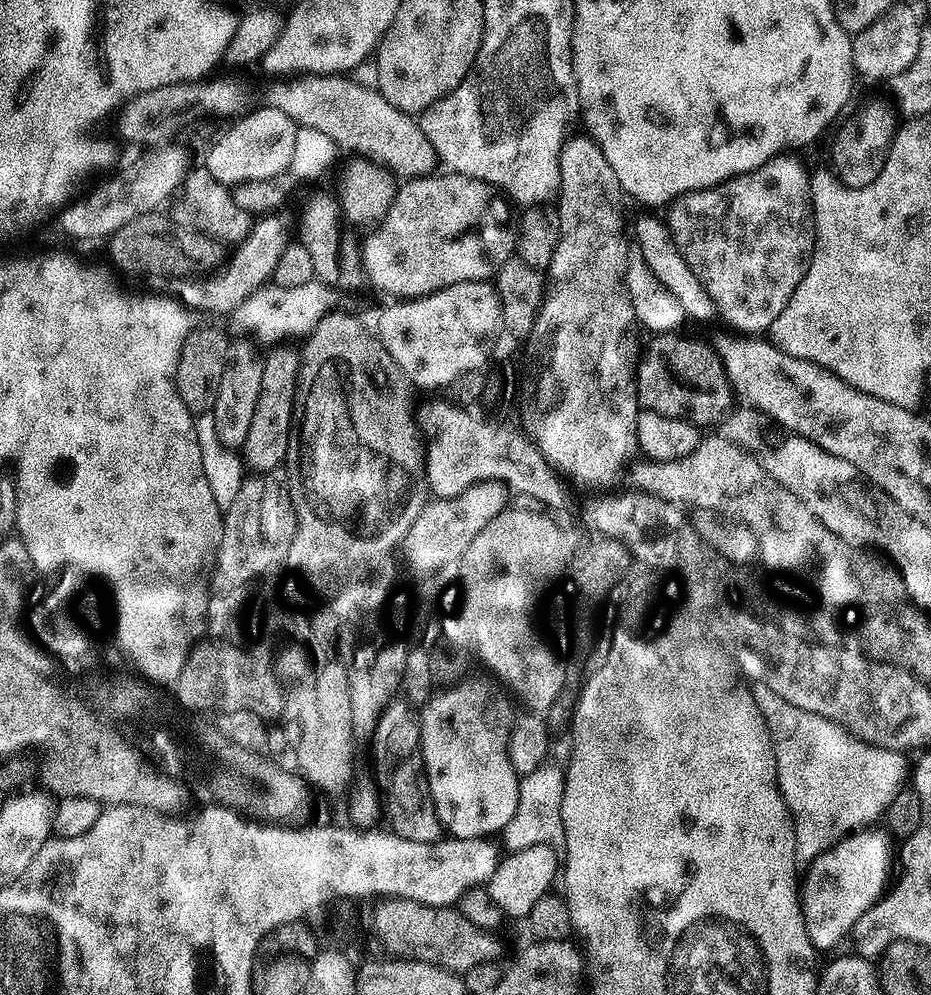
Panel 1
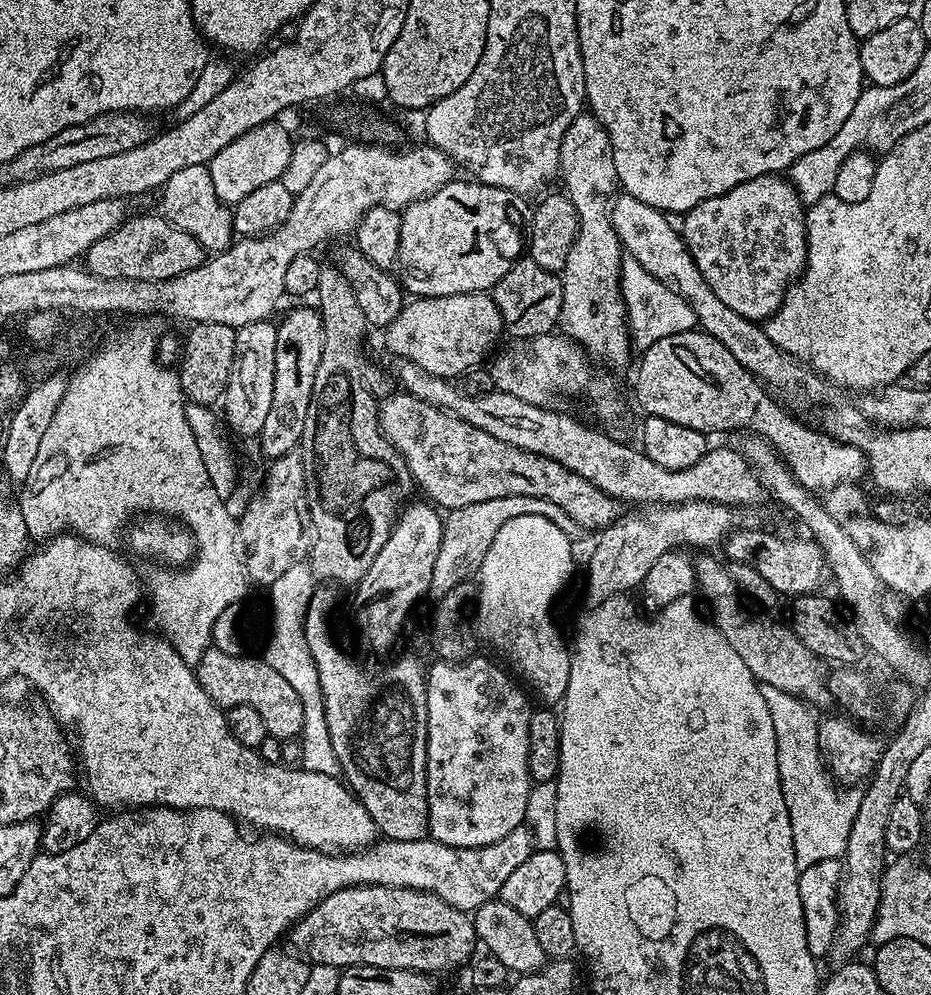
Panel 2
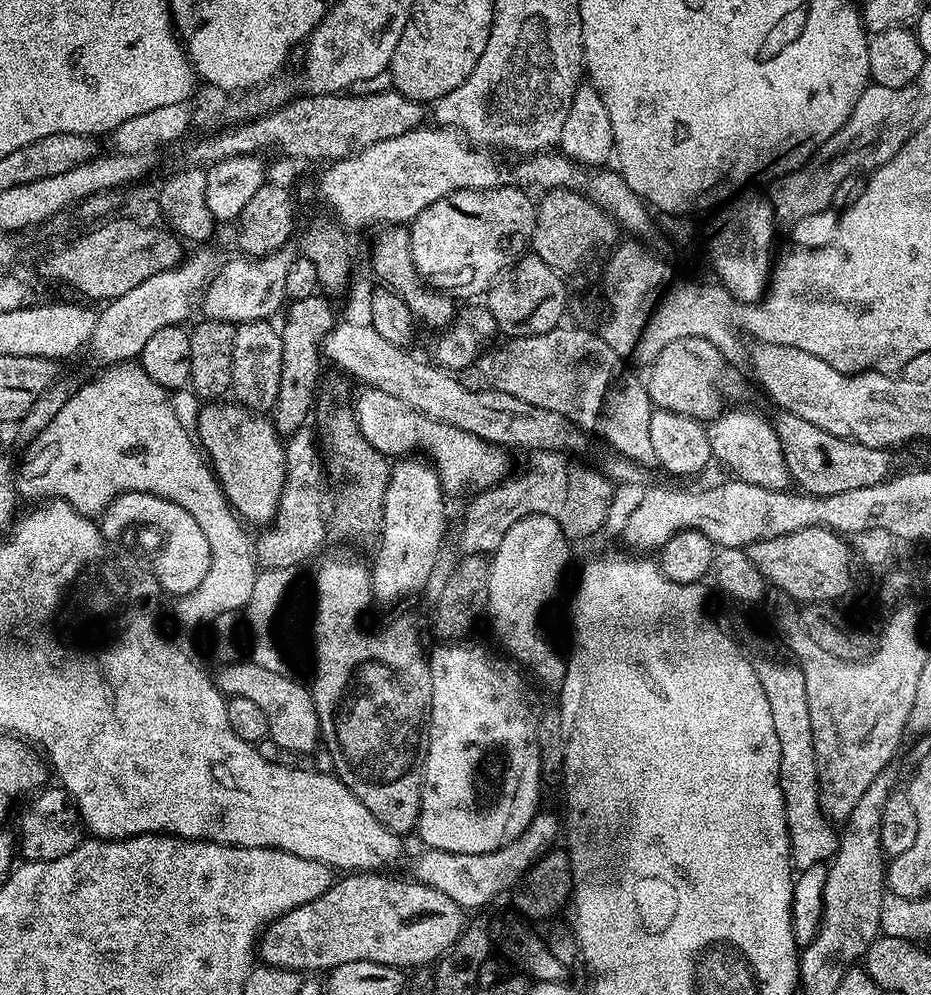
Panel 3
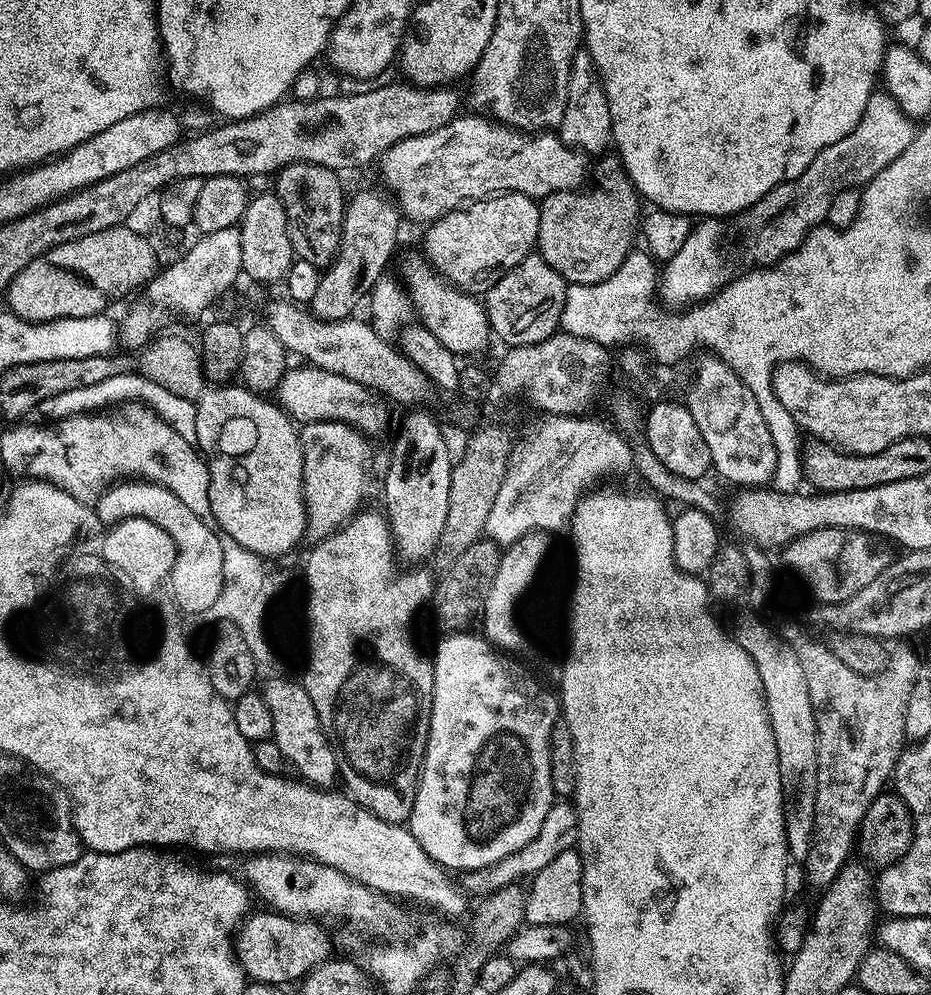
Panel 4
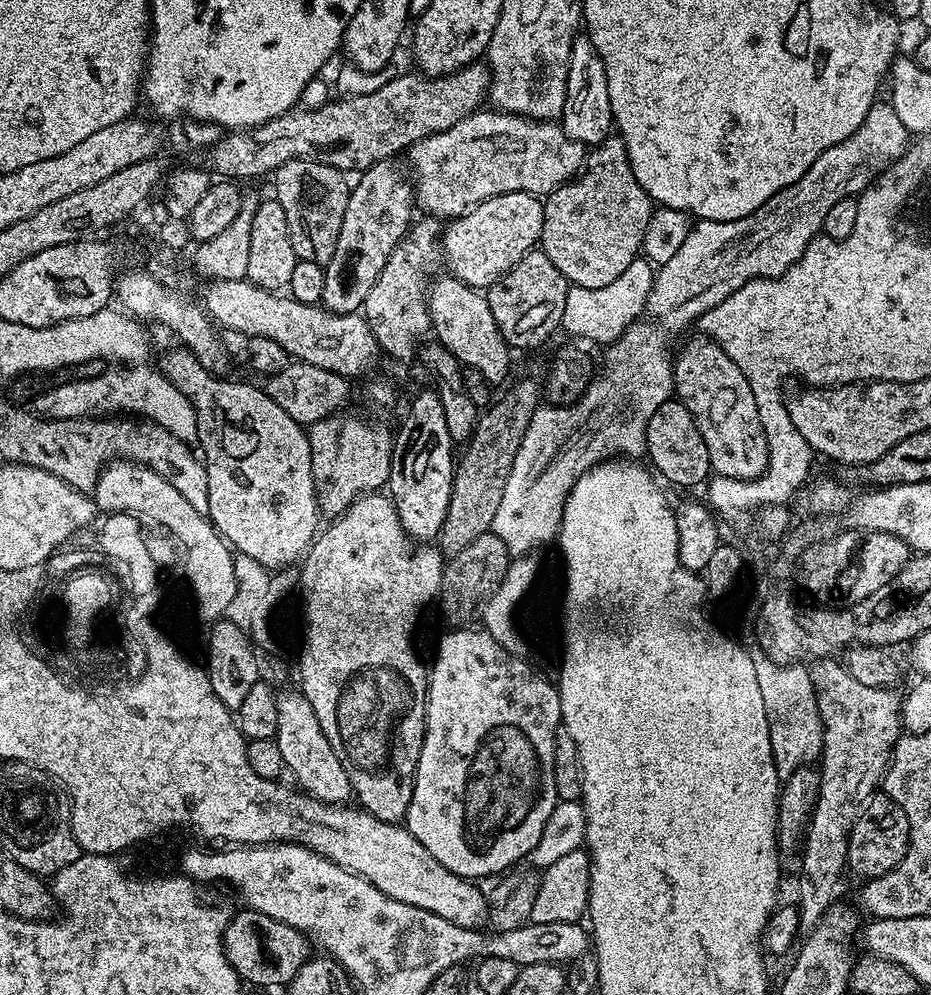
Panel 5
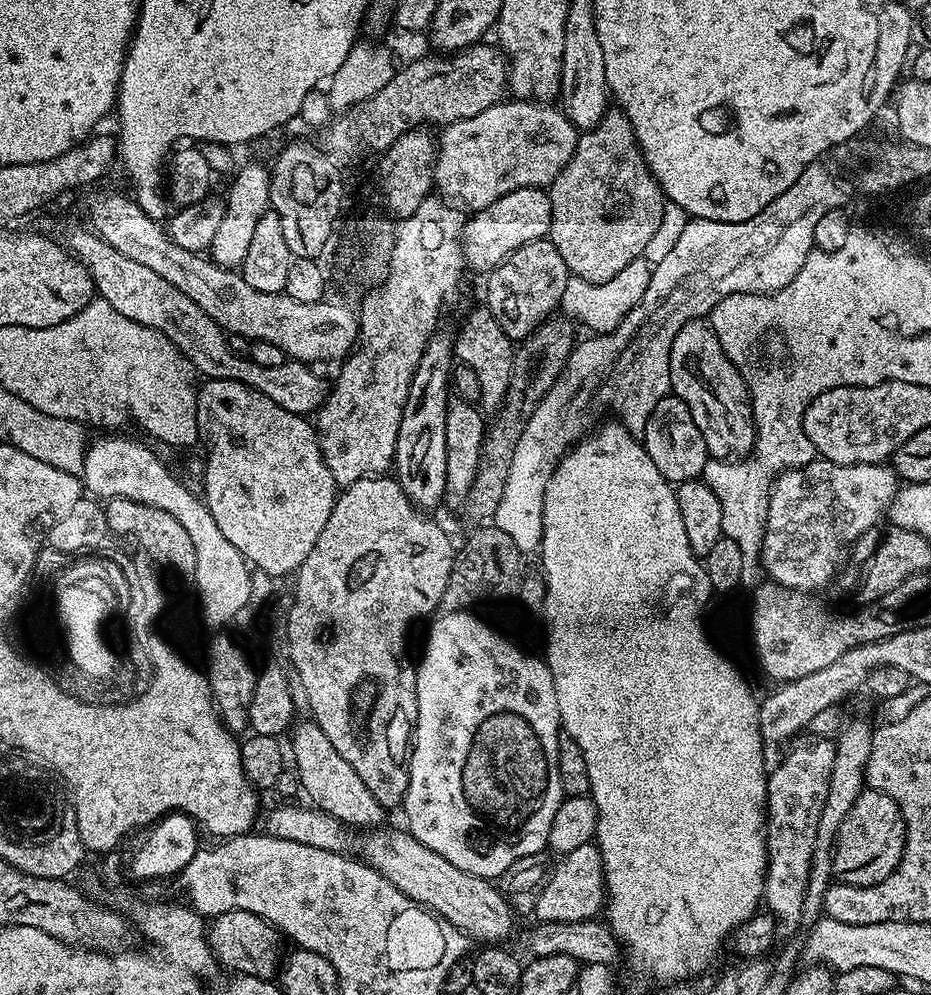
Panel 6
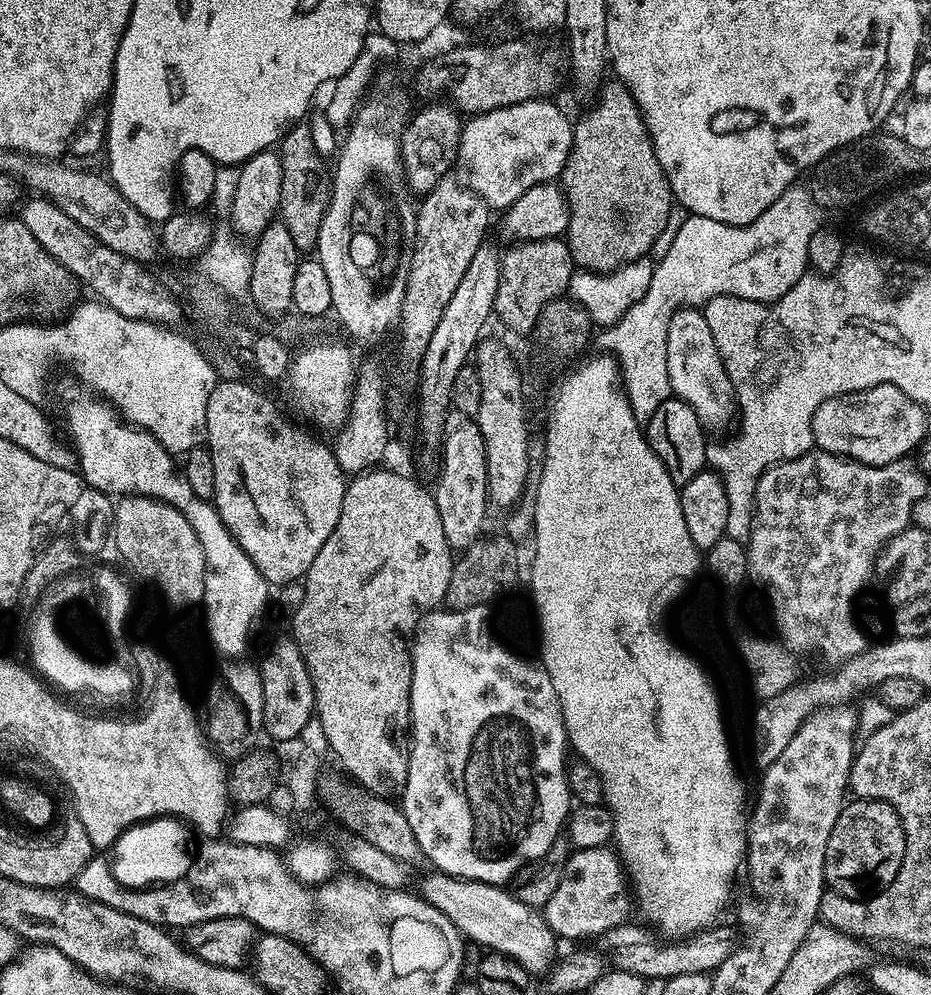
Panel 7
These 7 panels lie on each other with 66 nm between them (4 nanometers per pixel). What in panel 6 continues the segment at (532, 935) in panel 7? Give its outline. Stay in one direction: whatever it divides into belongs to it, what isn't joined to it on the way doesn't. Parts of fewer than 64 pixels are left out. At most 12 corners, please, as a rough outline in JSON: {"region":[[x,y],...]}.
{"region":[[372,830],[363,859],[473,941],[504,942],[512,905],[407,830]]}

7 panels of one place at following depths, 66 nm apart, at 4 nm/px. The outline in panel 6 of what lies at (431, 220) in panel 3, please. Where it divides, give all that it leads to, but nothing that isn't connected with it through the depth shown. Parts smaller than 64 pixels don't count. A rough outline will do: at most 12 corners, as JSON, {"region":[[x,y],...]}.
{"region":[[544,188],[467,217],[464,258],[487,274],[550,230]]}

